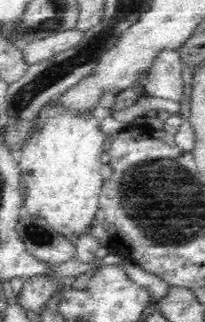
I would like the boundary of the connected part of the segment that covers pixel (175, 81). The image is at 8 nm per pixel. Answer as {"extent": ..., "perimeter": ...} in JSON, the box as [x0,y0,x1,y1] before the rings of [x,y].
{"extent":[146,45,183,101],"perimeter":[[[161,45],[155,49],[150,62],[151,80],[146,86],[148,94],[180,101],[183,94],[183,88],[180,88],[181,64],[179,48]]]}

